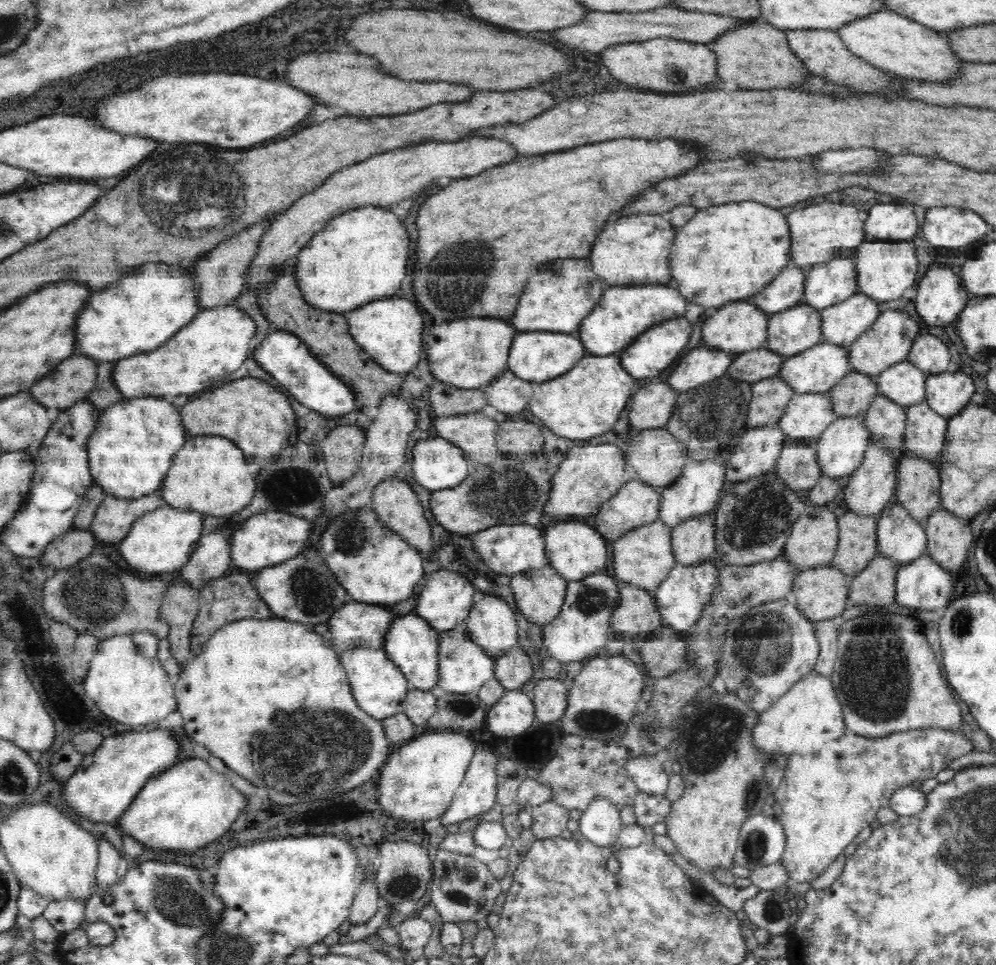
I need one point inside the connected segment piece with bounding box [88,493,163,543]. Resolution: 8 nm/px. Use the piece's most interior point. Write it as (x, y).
(115, 516)

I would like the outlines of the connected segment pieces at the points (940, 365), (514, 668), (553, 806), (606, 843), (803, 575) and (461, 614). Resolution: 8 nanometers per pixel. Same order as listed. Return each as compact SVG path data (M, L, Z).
M928 334L914 342L907 360L927 375L940 374L948 370L952 354L940 338Z
M520 645L513 646L495 659L494 676L506 690L520 689L533 676L530 656Z
M549 801L538 806L530 805L527 810L534 819L531 831L537 839L559 837L567 830L570 810L566 807Z
M597 798L582 811L580 832L583 838L600 847L610 847L623 830L620 809L606 798Z
M829 563L798 571L791 590L791 600L813 623L819 620L839 620L845 609L850 579L850 576Z
M438 570L426 580L422 580L424 588L417 589L416 610L417 615L428 621L430 627L436 631L452 630L465 625L474 604L474 596L478 590L468 580L468 577L448 570Z

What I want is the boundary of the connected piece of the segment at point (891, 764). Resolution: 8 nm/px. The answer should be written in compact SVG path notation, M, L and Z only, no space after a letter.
M925 728L925 729L912 729L902 732L893 732L891 735L872 738L872 737L864 737L862 735L858 736L858 734L844 733L844 736L840 736L838 740L834 740L834 742L830 742L828 744L828 752L826 752L826 756L818 756L812 755L810 758L798 758L798 756L792 756L792 762L786 766L786 770L784 770L784 780L782 780L780 787L776 790L774 794L775 802L780 804L780 810L782 810L782 815L780 817L781 824L783 825L785 835L786 835L786 848L784 854L782 855L781 862L787 872L787 875L790 878L794 878L796 882L808 882L810 883L812 880L816 880L820 874L822 874L852 842L860 832L862 832L863 828L870 827L870 824L877 819L878 811L880 808L884 806L889 806L890 800L892 796L902 788L910 787L915 780L919 780L921 782L931 779L937 778L937 774L942 772L942 770L946 770L948 764L950 764L953 760L964 756L964 754L970 754L974 751L974 744L972 740L964 734L964 732L960 730L952 731L950 729L940 729L940 728Z

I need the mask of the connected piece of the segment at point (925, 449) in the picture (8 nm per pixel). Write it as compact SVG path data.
M926 399L912 404L905 412L907 419L902 454L936 460L944 448L949 419L930 408Z

